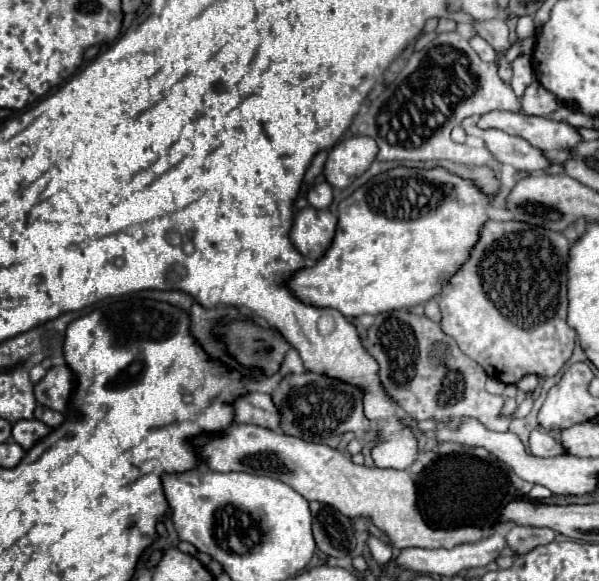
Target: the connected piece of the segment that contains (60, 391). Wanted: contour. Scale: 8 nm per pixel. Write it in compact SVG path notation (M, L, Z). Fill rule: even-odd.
M52 366L46 376L34 386L36 402L50 408L64 412L68 408L68 398L74 386L74 378L68 366Z

